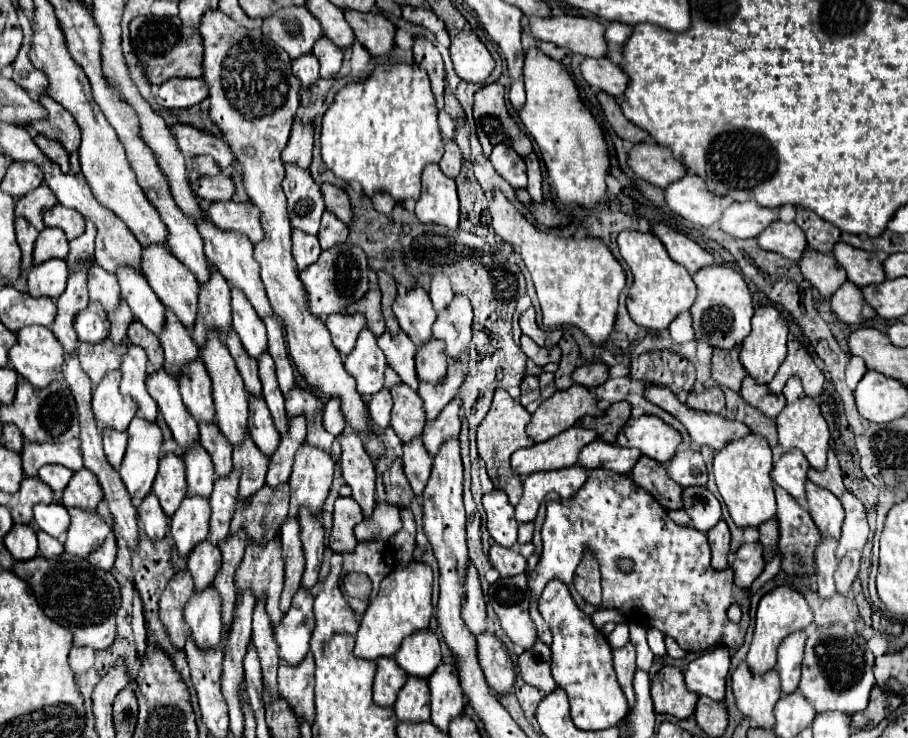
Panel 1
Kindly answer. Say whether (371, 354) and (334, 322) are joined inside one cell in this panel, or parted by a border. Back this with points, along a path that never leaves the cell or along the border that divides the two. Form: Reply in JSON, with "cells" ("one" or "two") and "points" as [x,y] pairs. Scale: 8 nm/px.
{"cells":"two","points":[[343,359],[346,359],[352,353],[352,350],[354,349],[356,342],[358,341],[358,336],[360,335],[360,332],[366,329]]}

